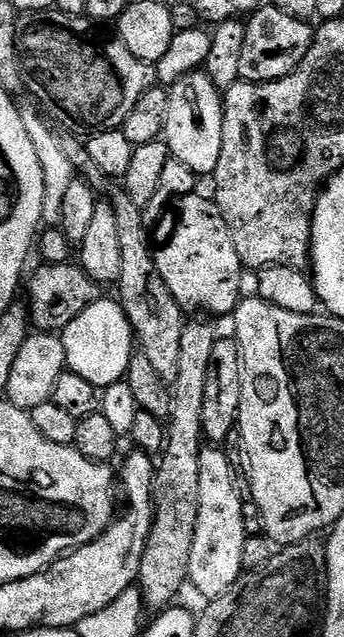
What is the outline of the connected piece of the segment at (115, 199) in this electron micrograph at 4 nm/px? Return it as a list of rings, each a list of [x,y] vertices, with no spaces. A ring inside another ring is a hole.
[[[117,188],[117,190],[107,194],[107,201],[115,208],[115,220],[119,227],[119,244],[122,247],[120,257],[123,272],[115,283],[115,290],[121,293],[119,301],[133,329],[133,337],[139,347],[139,353],[147,356],[147,360],[151,360],[151,365],[155,367],[155,372],[159,372],[159,376],[165,382],[172,384],[175,376],[179,376],[179,340],[183,340],[183,328],[187,321],[186,315],[175,300],[175,296],[171,296],[167,284],[163,284],[163,276],[159,276],[159,268],[155,268],[155,260],[153,259],[155,250],[152,245],[149,247],[151,230],[150,227],[145,225],[141,215],[142,207],[136,206],[132,202],[131,196],[127,196],[124,188]]]

